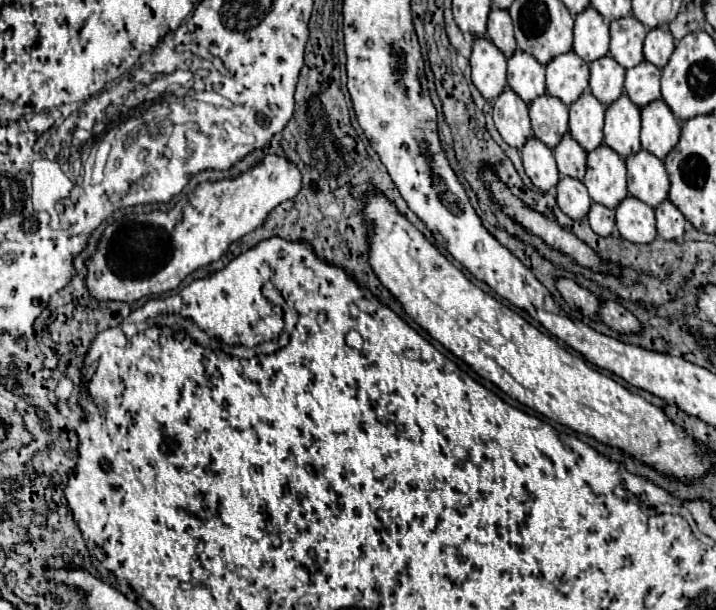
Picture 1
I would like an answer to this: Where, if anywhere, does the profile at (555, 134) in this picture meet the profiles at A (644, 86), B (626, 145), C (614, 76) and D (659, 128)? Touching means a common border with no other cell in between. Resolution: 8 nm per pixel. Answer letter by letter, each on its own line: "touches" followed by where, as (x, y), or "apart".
A: apart
B: apart
C: apart
D: apart

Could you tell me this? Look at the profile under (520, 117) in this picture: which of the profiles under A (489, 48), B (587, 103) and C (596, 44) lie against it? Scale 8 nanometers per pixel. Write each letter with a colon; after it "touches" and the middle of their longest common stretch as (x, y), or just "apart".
A: touches (499, 93)
B: apart
C: apart

